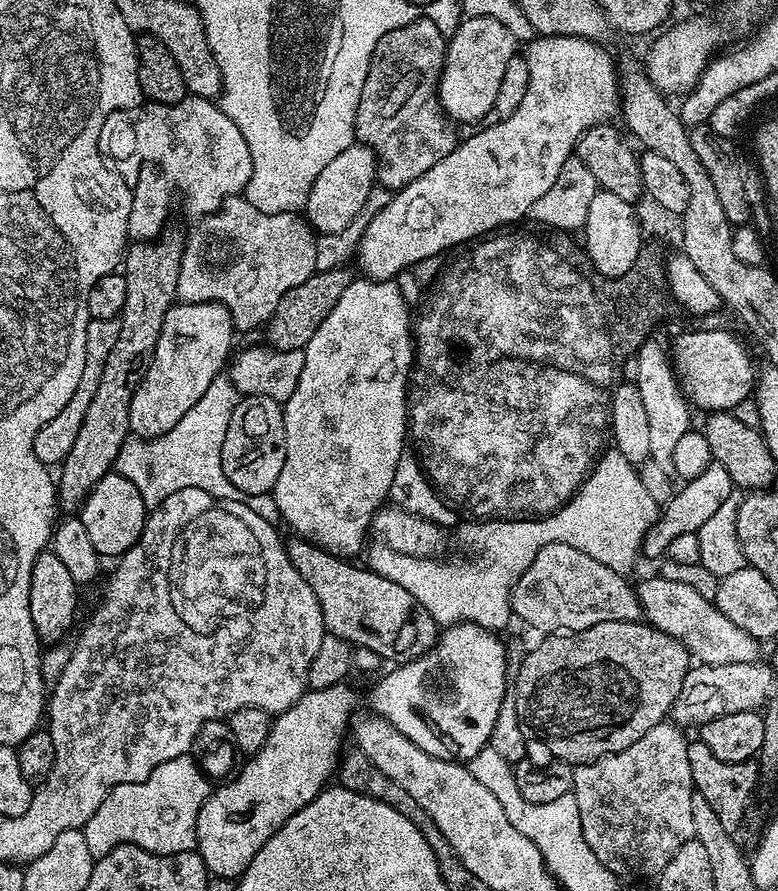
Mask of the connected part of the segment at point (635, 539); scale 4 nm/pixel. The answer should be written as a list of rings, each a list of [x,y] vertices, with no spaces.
[[[612,446],[597,459],[572,499],[551,516],[514,520],[488,518],[483,522],[472,522],[476,524],[461,523],[460,544],[468,555],[465,560],[407,556],[383,542],[376,542],[372,549],[367,549],[366,564],[379,576],[398,582],[402,590],[410,590],[417,602],[436,619],[437,625],[467,622],[479,628],[501,630],[514,616],[512,588],[530,562],[534,562],[542,546],[574,546],[574,550],[598,558],[602,566],[628,574],[636,559],[641,559],[644,539],[657,517],[658,506],[654,498],[650,498],[646,486],[642,486],[637,465]]]

